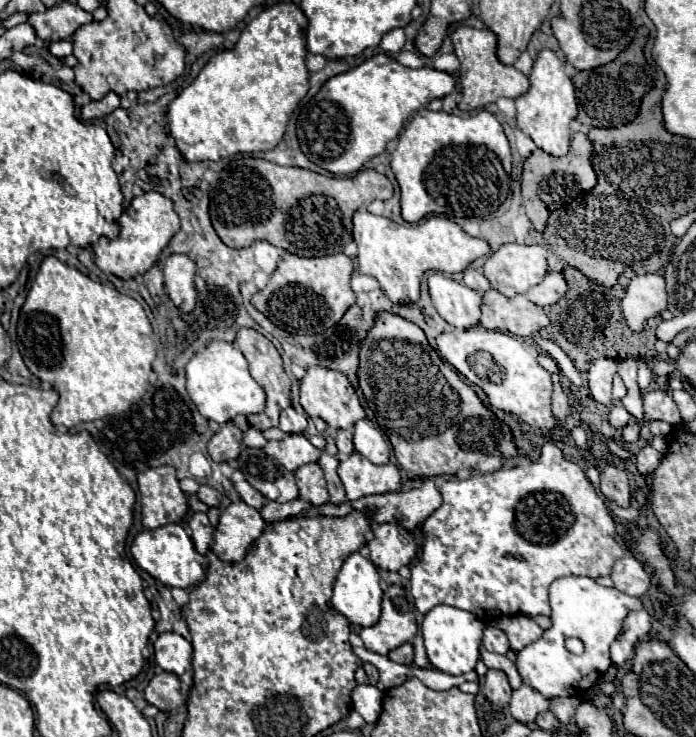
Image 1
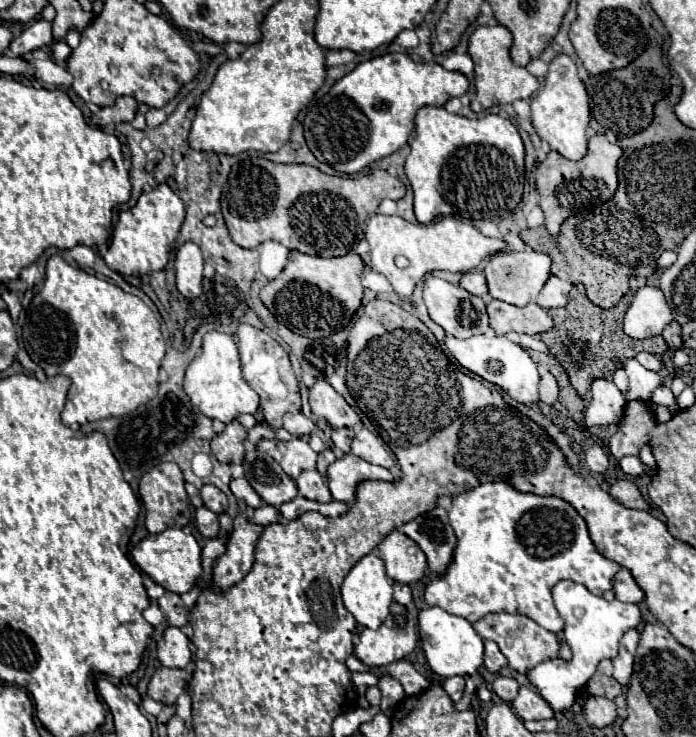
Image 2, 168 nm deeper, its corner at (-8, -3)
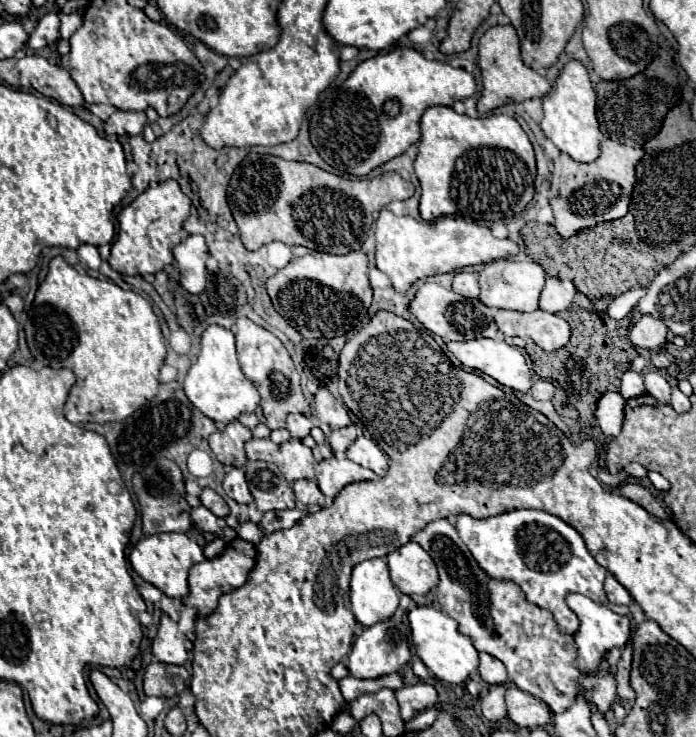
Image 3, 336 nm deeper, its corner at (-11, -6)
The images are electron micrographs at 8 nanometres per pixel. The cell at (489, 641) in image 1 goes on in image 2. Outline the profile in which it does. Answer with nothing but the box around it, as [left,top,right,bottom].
[484,641,506,673]

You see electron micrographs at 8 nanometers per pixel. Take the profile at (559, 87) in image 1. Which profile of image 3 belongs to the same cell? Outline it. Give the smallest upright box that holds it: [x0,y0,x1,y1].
[541,60,601,162]

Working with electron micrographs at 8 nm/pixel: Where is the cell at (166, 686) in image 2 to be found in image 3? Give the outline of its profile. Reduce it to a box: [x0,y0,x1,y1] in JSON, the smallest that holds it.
[143,662,189,698]

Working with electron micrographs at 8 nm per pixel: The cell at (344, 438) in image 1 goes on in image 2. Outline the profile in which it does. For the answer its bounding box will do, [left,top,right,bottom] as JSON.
[332,427,354,453]

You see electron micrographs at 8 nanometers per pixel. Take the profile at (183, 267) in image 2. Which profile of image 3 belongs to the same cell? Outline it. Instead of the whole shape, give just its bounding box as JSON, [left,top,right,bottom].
[173,236,207,294]

